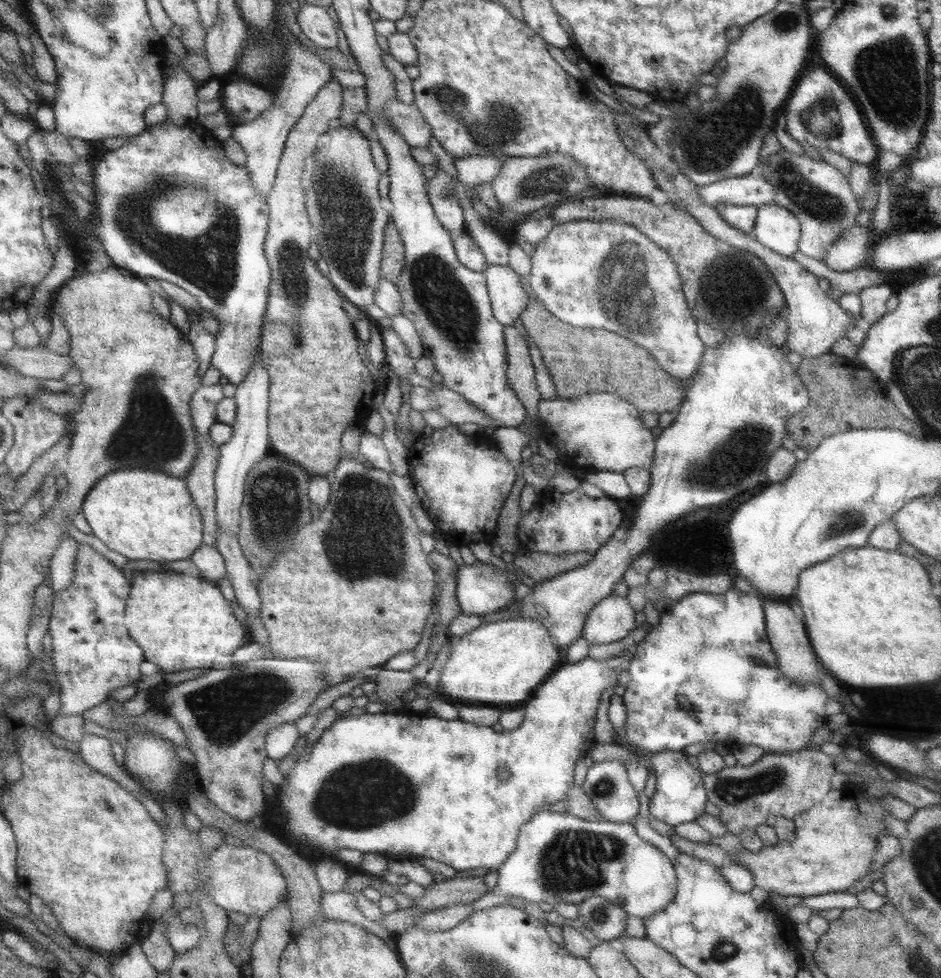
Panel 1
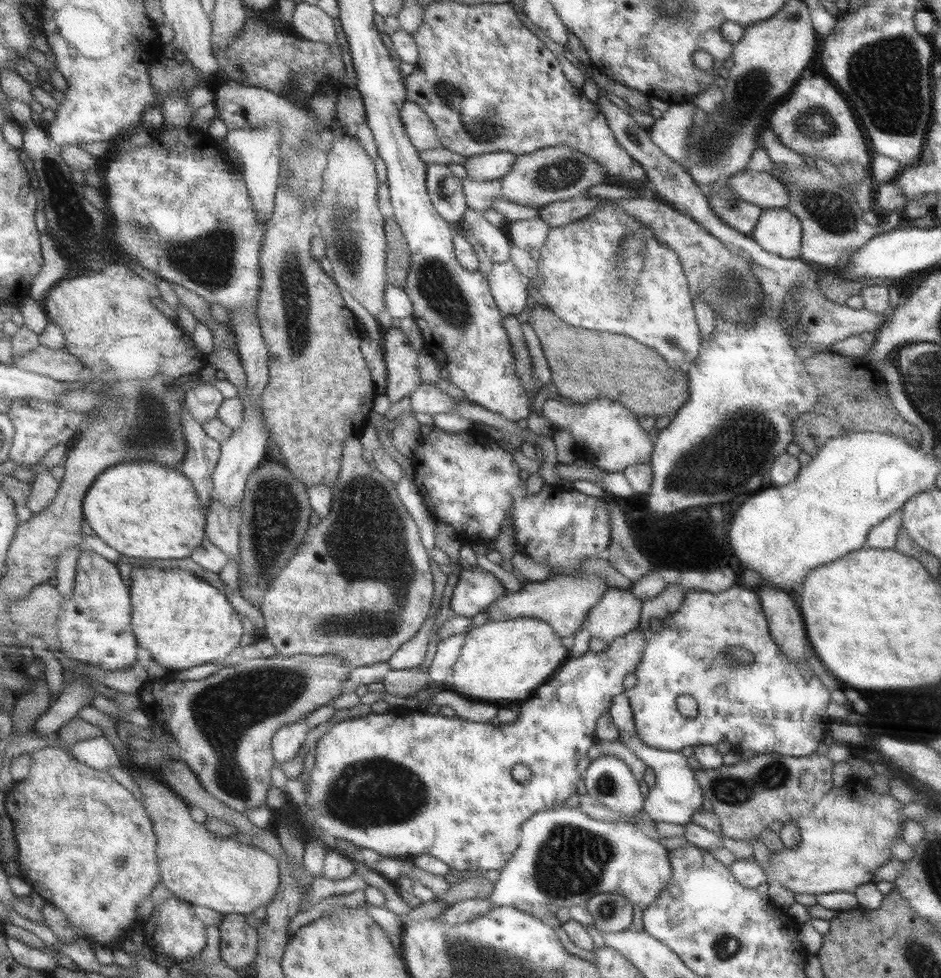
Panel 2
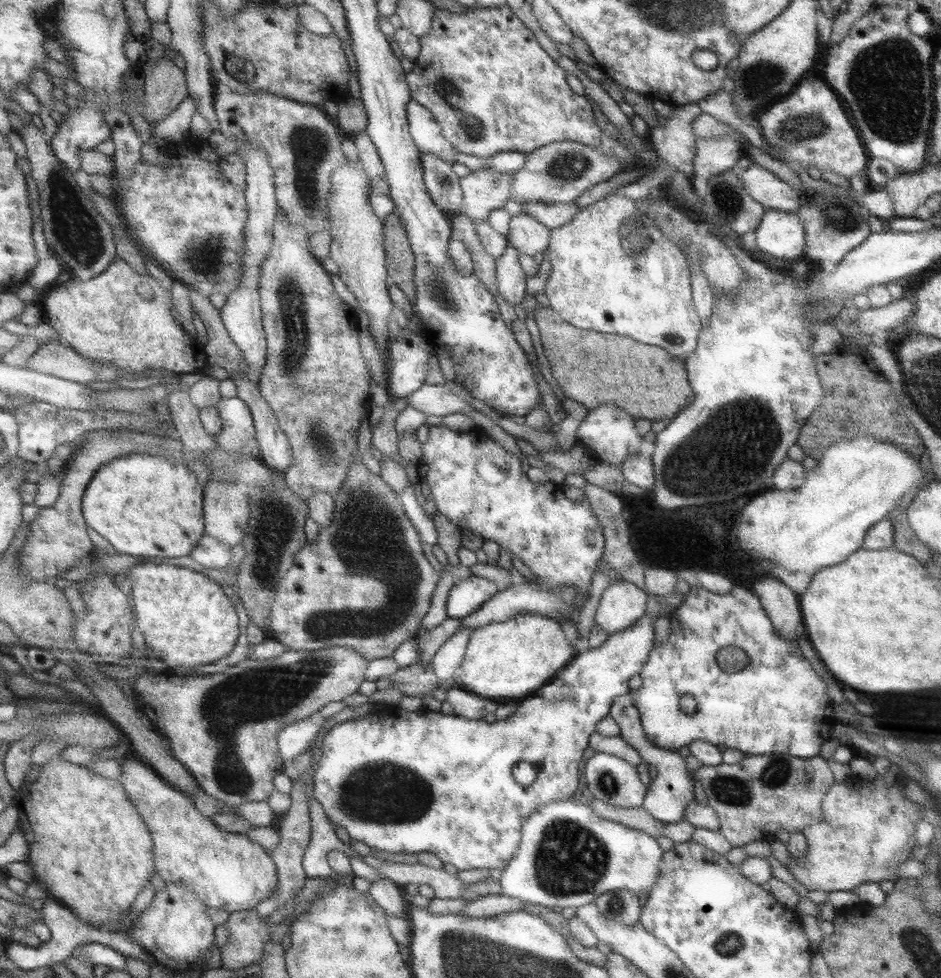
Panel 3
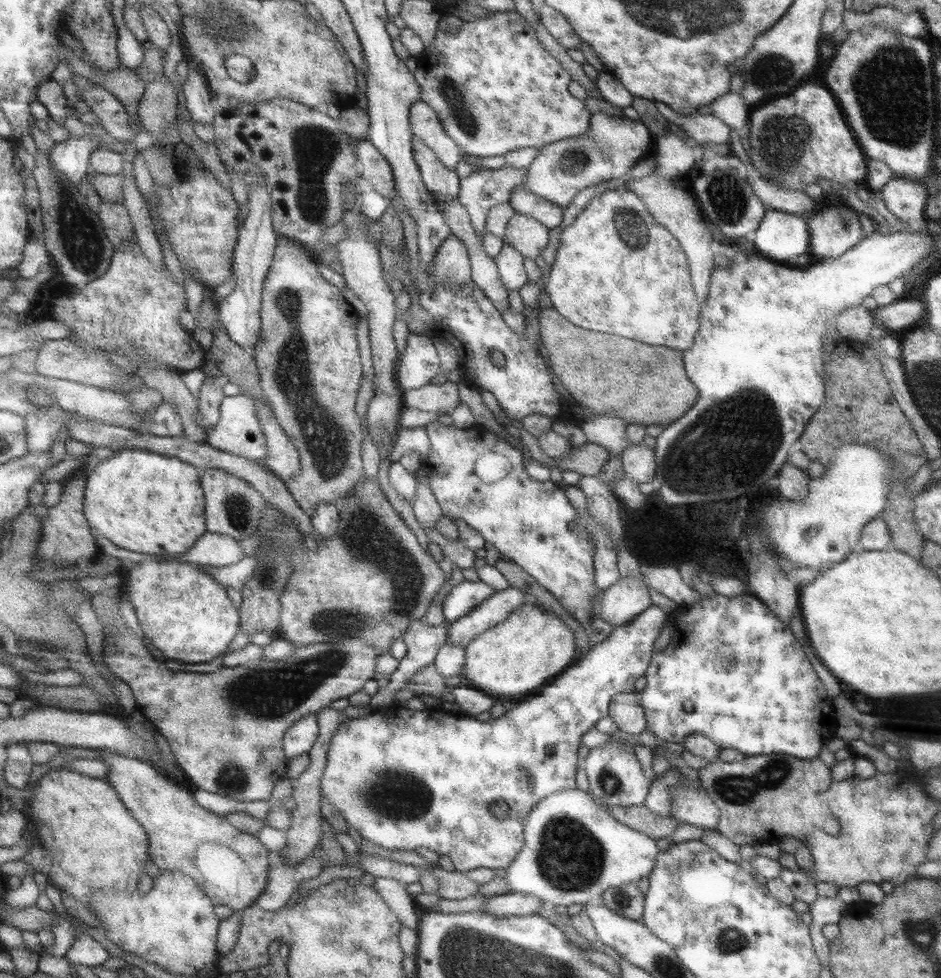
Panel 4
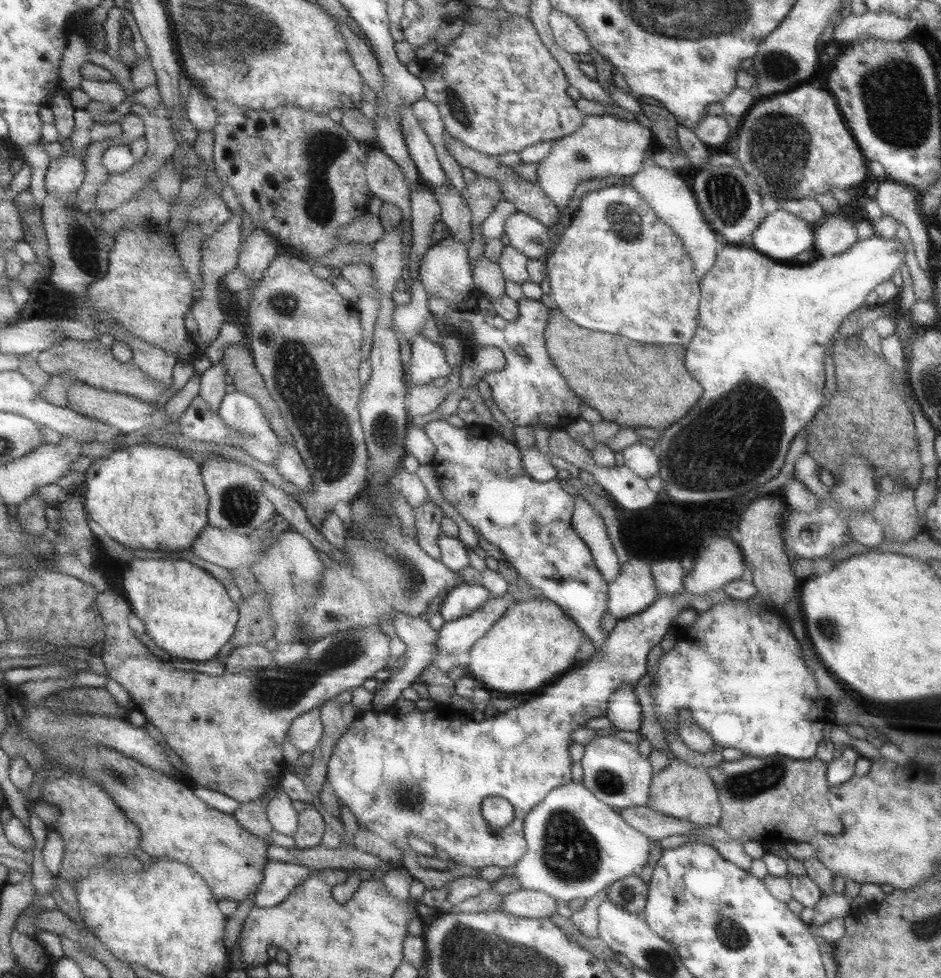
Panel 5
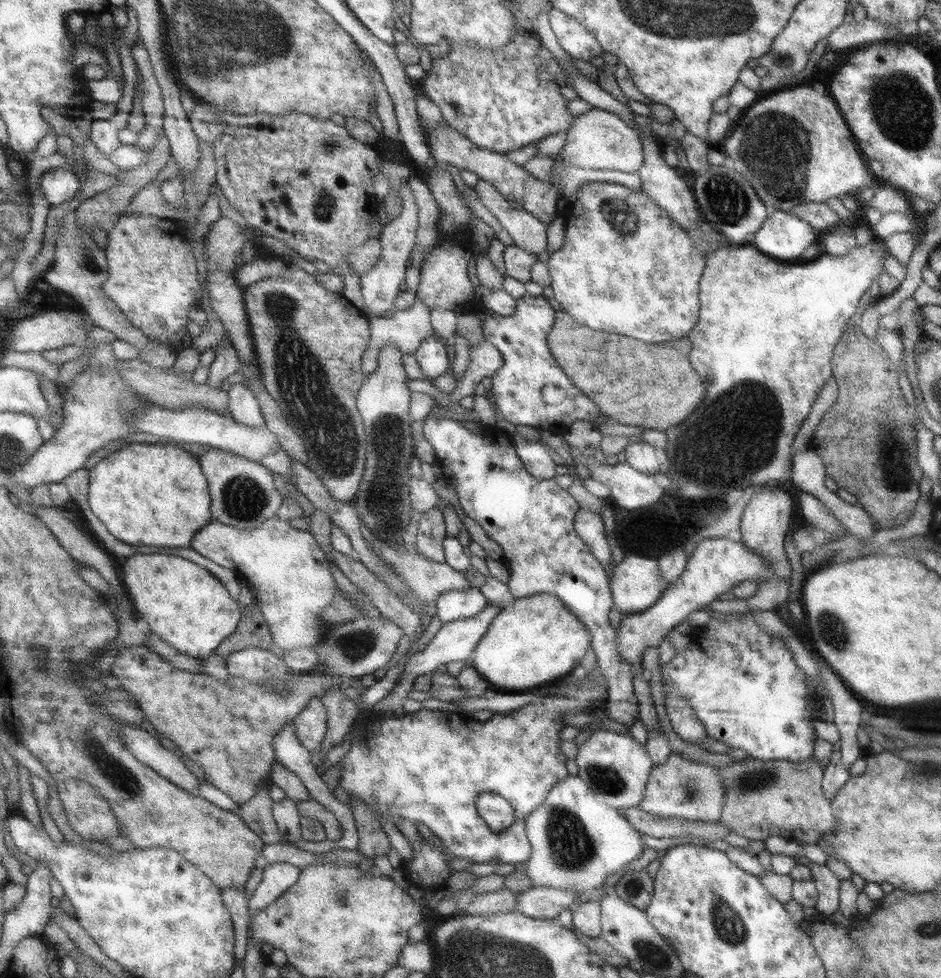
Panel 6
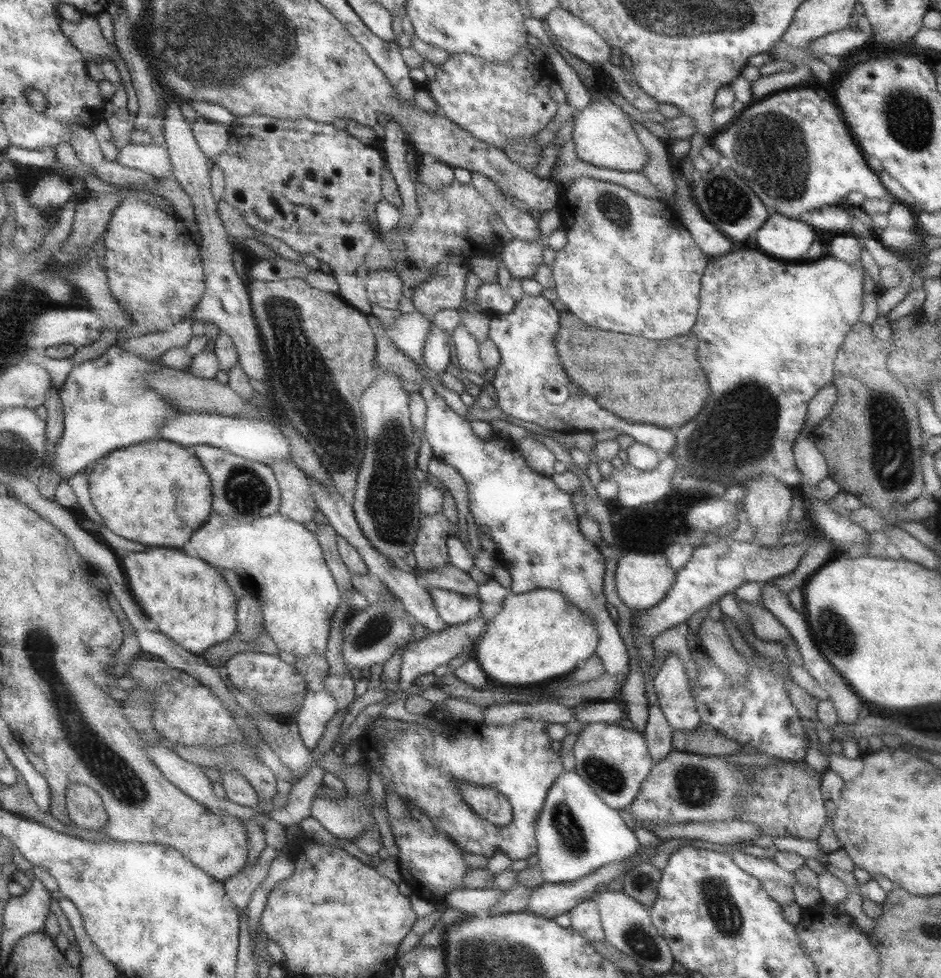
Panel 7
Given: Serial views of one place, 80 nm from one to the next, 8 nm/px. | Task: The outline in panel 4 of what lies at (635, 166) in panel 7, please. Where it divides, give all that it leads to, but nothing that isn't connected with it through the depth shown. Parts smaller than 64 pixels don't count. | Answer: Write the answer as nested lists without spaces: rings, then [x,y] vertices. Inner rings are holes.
[[[595,112],[590,115],[588,134],[544,145],[527,168],[527,177],[522,184],[527,188],[526,192],[566,209],[583,188],[628,174],[645,155],[652,152],[653,145],[654,136],[642,122]]]

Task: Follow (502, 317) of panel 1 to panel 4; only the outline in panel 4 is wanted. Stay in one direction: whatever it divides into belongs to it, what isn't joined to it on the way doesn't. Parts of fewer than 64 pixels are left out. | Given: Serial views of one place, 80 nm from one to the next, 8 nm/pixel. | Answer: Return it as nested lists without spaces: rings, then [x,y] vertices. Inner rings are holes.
[[[505,243],[498,256],[493,258],[496,261],[500,278],[509,290],[519,290],[524,284],[530,282],[527,275],[525,256],[512,245]]]

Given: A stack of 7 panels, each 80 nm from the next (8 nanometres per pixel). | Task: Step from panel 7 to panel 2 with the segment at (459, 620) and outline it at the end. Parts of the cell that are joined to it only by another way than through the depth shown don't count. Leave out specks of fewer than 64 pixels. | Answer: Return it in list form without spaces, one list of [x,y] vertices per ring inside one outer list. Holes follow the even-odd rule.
[[[463,570],[456,579],[451,600],[452,613],[474,619],[486,612],[501,596],[512,594],[494,574],[483,570]]]

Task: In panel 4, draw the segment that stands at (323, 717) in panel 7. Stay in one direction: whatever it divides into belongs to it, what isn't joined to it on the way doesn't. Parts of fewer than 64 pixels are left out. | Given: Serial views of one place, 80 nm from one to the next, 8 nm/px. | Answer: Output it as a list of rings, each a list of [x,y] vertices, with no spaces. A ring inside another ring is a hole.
[[[319,713],[308,715],[299,720],[285,739],[285,749],[289,758],[296,758],[304,752],[310,753],[321,735]]]

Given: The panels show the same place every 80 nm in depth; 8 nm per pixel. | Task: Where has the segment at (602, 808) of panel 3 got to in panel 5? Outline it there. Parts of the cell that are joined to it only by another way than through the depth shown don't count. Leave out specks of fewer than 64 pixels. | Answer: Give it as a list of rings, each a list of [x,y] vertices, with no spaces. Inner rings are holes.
[[[647,806],[628,807],[618,810],[624,821],[637,832],[644,833],[651,840],[660,841],[674,834],[689,834],[694,829],[702,829],[692,822],[666,816]]]

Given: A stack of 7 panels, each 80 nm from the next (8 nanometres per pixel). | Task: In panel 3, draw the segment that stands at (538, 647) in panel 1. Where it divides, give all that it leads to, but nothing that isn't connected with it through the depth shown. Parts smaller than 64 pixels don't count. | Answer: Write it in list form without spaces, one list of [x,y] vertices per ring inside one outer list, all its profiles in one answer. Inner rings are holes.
[[[540,614],[518,615],[507,622],[493,623],[473,632],[469,651],[464,661],[464,677],[458,680],[458,686],[476,692],[488,698],[522,698],[532,694],[534,690],[549,683],[556,672],[562,670],[577,654],[576,648],[571,645],[563,626],[556,620]]]

